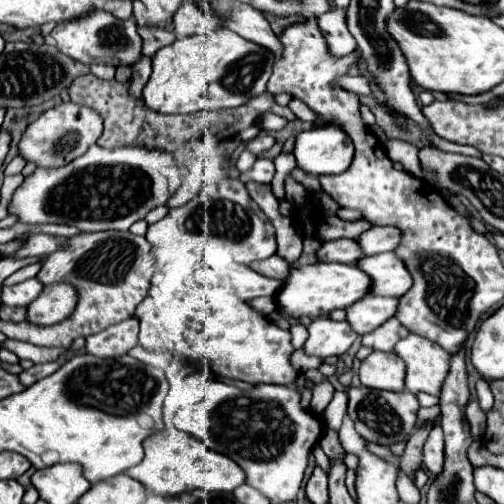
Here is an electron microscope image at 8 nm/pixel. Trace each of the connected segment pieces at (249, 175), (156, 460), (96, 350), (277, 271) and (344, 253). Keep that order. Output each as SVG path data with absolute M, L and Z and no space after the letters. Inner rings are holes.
M258 158L248 172L240 174L240 182L244 184L250 180L260 182L260 184L270 184L272 178L274 178L274 162L268 158Z
M176 428L154 432L144 442L144 452L146 452L144 460L138 466L128 468L126 474L136 478L138 482L144 482L148 494L176 496L196 488L208 492L232 492L234 488L246 482L246 474L244 470L240 470L240 466L236 466L236 462L224 458L224 454L216 454L208 450L198 438L180 432Z
M128 318L120 324L108 326L106 330L86 338L86 352L100 358L114 358L126 354L138 344L138 320Z
M270 256L266 260L258 260L258 262L250 262L248 268L252 268L254 272L268 276L268 278L278 278L284 280L290 274L290 266L280 258L280 256Z
M338 238L328 240L318 250L318 260L322 262L340 262L340 264L356 264L364 252L360 250L358 240L352 238Z

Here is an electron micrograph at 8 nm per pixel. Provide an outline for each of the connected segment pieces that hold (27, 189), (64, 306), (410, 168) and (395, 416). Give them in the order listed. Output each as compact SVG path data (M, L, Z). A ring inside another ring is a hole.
M94 144L88 152L68 166L60 166L54 170L36 168L24 182L14 190L12 200L8 204L8 214L16 216L22 224L68 224L76 226L82 232L100 232L100 230L128 230L134 222L142 220L152 208L164 206L172 196L170 178L178 178L178 186L182 180L182 168L174 160L174 154L148 150L144 146L120 146L116 150L102 148Z
M56 282L44 286L40 296L28 306L28 320L32 324L58 324L76 308L78 294L68 282Z
M386 140L386 154L390 160L398 160L404 166L404 172L414 174L416 178L424 178L420 172L420 160L418 160L418 148L402 142L402 140Z
M366 386L348 390L348 416L352 418L358 434L364 440L370 440L376 444L388 446L394 442L402 442L414 430L418 408L420 408L420 404L410 390L386 392L386 390L366 388Z

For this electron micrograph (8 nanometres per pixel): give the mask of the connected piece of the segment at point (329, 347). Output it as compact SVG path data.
M316 318L310 326L310 336L304 344L306 354L314 354L320 358L326 356L340 356L344 354L352 342L358 338L356 332L352 332L348 322L336 322L332 318Z

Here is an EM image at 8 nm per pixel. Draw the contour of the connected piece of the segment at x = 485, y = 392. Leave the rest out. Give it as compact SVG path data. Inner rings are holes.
M480 378L480 380L476 382L476 390L478 390L478 404L480 404L480 408L482 408L484 412L488 412L488 410L492 408L492 402L494 402L492 392L490 392L490 386L488 386L488 380Z

